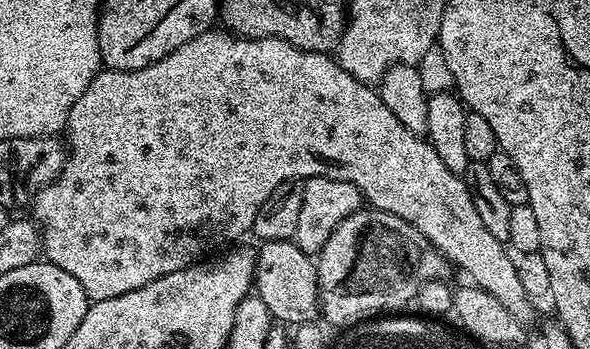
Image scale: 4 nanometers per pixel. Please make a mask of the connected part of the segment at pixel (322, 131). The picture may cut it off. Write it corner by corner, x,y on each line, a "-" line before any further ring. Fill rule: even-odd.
210,29
199,33
191,41
179,45
179,49
167,53
167,57
143,69
98,71
91,85
83,89
79,101
75,101
69,114
68,131
65,164
57,178
33,196
31,215
43,232
44,258
59,269
63,269
63,273
71,273
71,277
75,277
79,285
83,285
90,300
110,299
123,293
131,293
135,289
143,289
143,285
151,285
151,281
159,281
159,277
167,277
167,273
175,273
179,269
190,267
206,253
222,245
232,244
229,242
239,238
244,231
245,234
252,232
255,213
259,213
259,205
263,205
263,201
267,201
267,197
271,197
271,193
279,189
279,185
315,177
331,177
335,181
347,181
355,185
355,189
361,191
362,200
372,210
391,213
419,229
419,233
423,233
423,237
427,237
427,241
431,241
433,247
442,251
454,268
462,267
473,278
470,280
476,286
491,293
491,297
499,297
499,302
520,323
532,324
533,303
525,292
525,283
521,280
516,265
509,260
510,252
506,244
499,242
484,227
483,220
479,218
479,212
475,210
475,204
471,202
471,197
467,193
464,178
451,173
451,169
443,165
439,153
435,153
435,149
429,144
428,138
413,135
411,129
401,124
399,117
395,117
395,113
391,113
391,109
383,105
380,94
370,84
359,83
355,77
351,77
351,73
344,71
332,54
323,51
304,51
302,47
276,39
273,35
268,35
265,39
242,39
240,35
224,29

